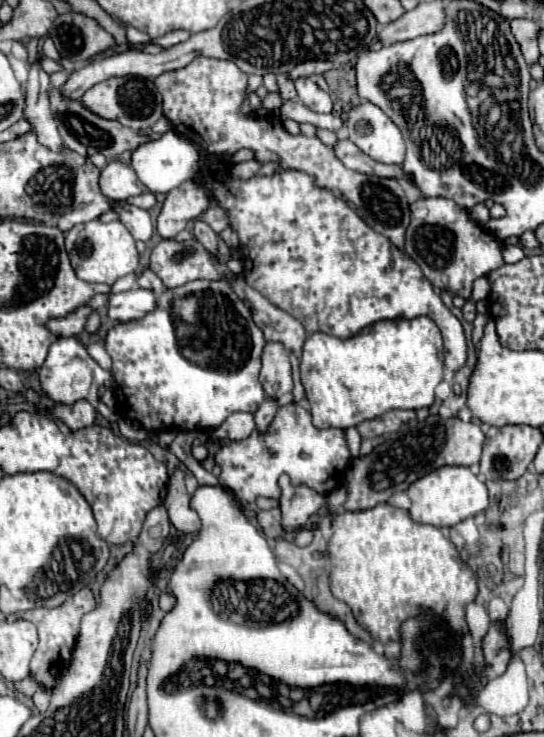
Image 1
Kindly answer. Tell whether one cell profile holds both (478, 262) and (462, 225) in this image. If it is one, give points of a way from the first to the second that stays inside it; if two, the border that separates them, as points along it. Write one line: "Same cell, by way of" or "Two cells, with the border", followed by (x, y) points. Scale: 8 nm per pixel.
Same cell, by way of (475, 252)

